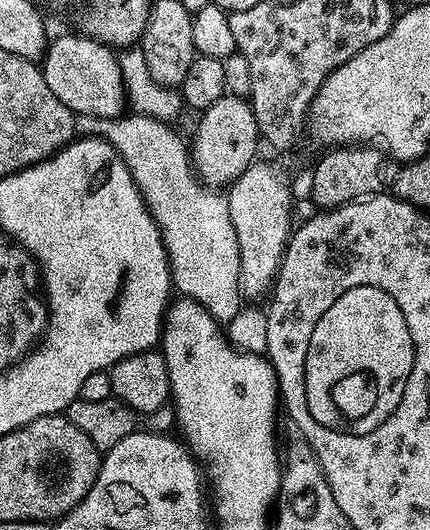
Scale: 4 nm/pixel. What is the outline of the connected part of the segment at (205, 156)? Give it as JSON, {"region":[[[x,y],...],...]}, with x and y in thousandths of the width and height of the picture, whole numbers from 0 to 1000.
{"region":[[[528,175],[465,211],[467,226],[444,258],[447,311],[460,336],[493,355],[530,355],[600,298],[598,217],[579,192],[577,185]]]}

